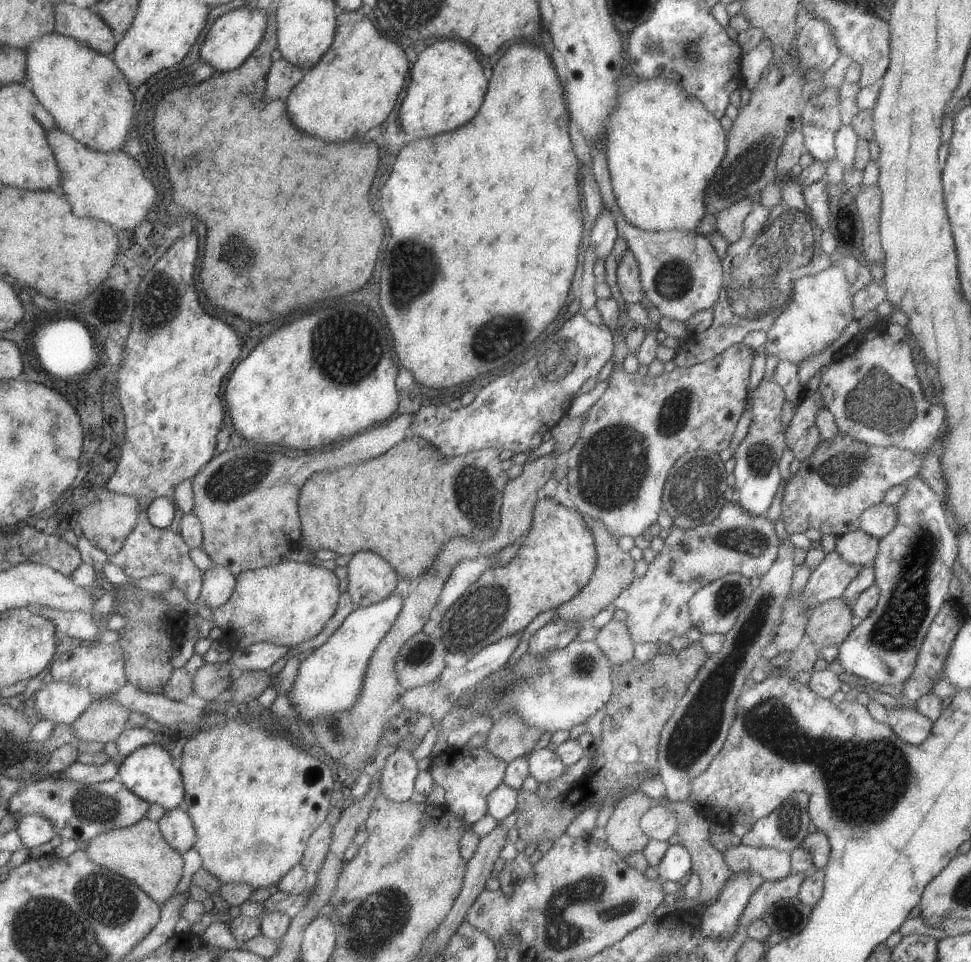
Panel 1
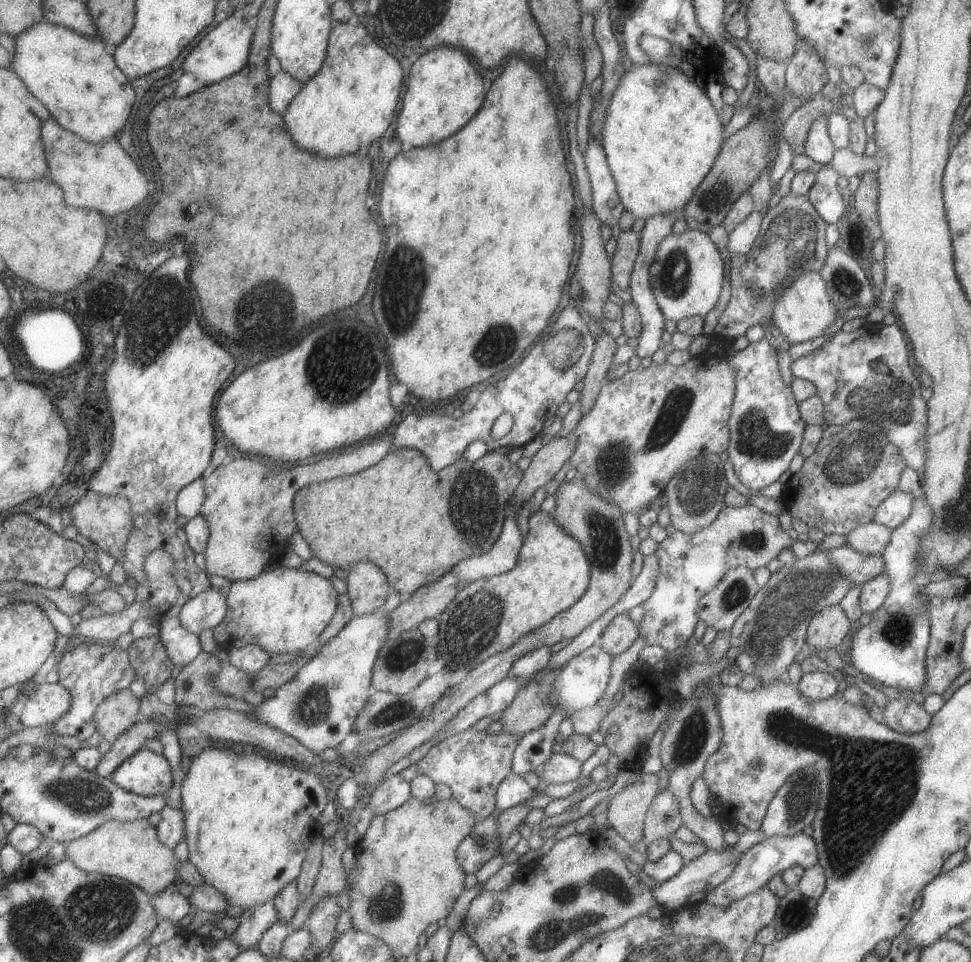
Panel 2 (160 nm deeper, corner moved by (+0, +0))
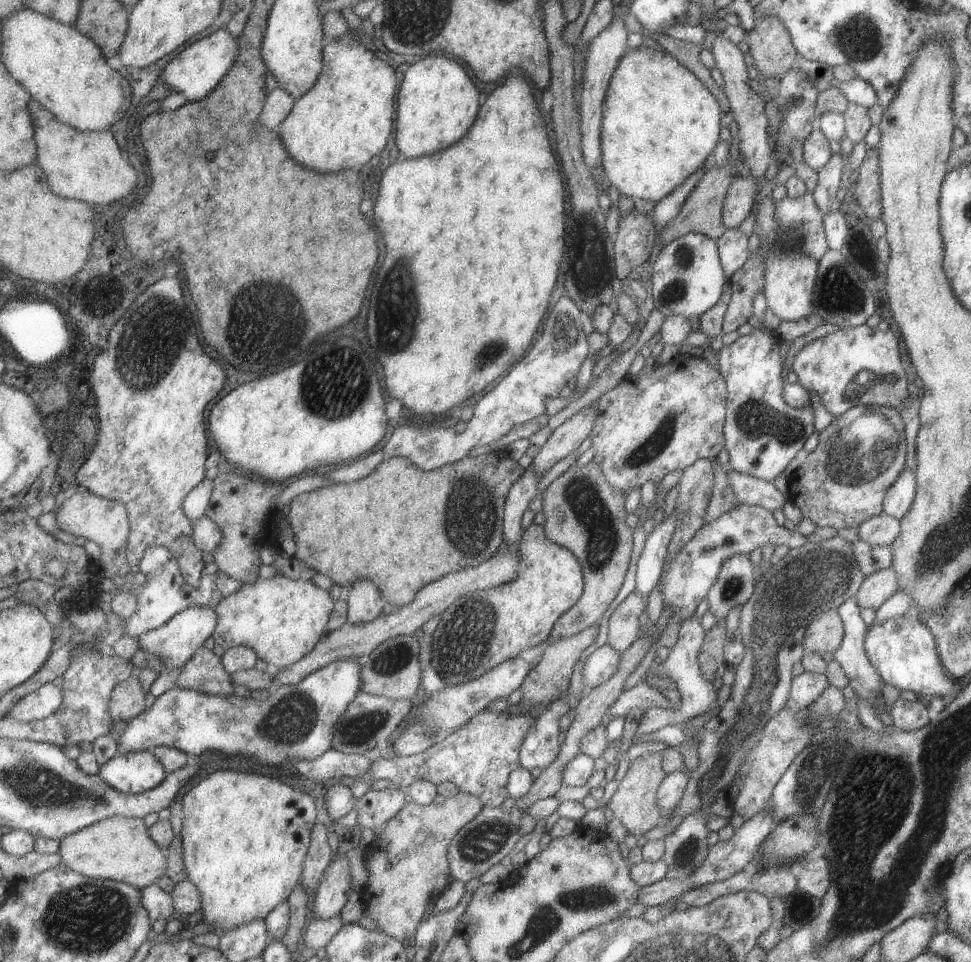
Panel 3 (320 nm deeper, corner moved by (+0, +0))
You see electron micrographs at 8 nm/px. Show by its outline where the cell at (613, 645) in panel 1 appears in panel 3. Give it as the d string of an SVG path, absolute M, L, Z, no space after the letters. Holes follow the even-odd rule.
M631 591L611 612L606 634L606 643L622 653L640 635L641 627L637 623L639 614L646 607L646 598Z

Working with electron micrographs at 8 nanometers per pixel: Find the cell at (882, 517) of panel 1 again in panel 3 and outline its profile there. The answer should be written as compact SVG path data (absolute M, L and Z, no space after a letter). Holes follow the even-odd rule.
M903 469L887 488L882 512L899 519L909 510L916 491L916 476L911 469Z

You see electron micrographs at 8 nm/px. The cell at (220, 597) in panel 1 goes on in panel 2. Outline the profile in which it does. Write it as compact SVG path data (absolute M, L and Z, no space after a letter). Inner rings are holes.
M213 586L189 599L178 616L187 632L201 634L207 629L217 628L226 619L228 613L227 596Z

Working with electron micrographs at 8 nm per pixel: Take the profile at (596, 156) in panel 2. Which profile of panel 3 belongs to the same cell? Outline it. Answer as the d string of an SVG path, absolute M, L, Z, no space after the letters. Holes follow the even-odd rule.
M612 16L612 19L609 21L609 24L607 24L607 26L605 26L605 28L603 28L603 30L601 30L601 32L599 32L599 34L597 34L597 36L594 36L589 42L588 42L588 45L587 45L587 48L586 48L586 54L585 54L585 58L584 58L584 63L582 64L582 89L581 89L581 92L580 92L580 112L579 112L579 118L580 118L580 123L579 123L579 129L580 129L580 149L581 149L581 152L582 152L582 157L583 157L583 160L585 161L585 164L590 168L590 173L591 173L591 169L595 166L597 167L602 167L601 171L603 171L603 166L601 164L601 149L600 149L600 144L599 144L599 141L600 141L600 132L599 132L599 129L600 129L600 124L601 124L601 107L602 107L602 104L603 104L603 97L604 97L604 94L605 94L605 89L607 88L607 83L608 83L608 80L609 78L611 78L611 73L613 72L613 70L615 70L615 65L619 62L619 59L627 52L628 50L628 46L627 44L625 43L625 39L627 38L627 35L628 35L628 31L625 29L625 24L623 23L623 17L613 17Z

